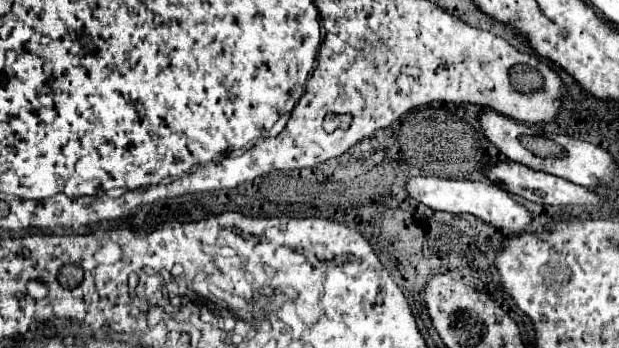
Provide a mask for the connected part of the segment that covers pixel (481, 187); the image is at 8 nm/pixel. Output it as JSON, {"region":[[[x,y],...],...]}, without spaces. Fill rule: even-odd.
{"region":[[[410,178],[406,184],[408,194],[430,206],[432,210],[444,210],[444,212],[452,212],[452,214],[472,214],[480,220],[484,220],[486,224],[492,224],[496,230],[508,232],[508,234],[520,234],[524,230],[528,230],[532,226],[532,216],[526,210],[526,206],[522,206],[520,202],[516,202],[506,190],[498,188],[496,184],[488,184],[488,182],[466,182],[466,180],[444,180],[444,178]]]}

